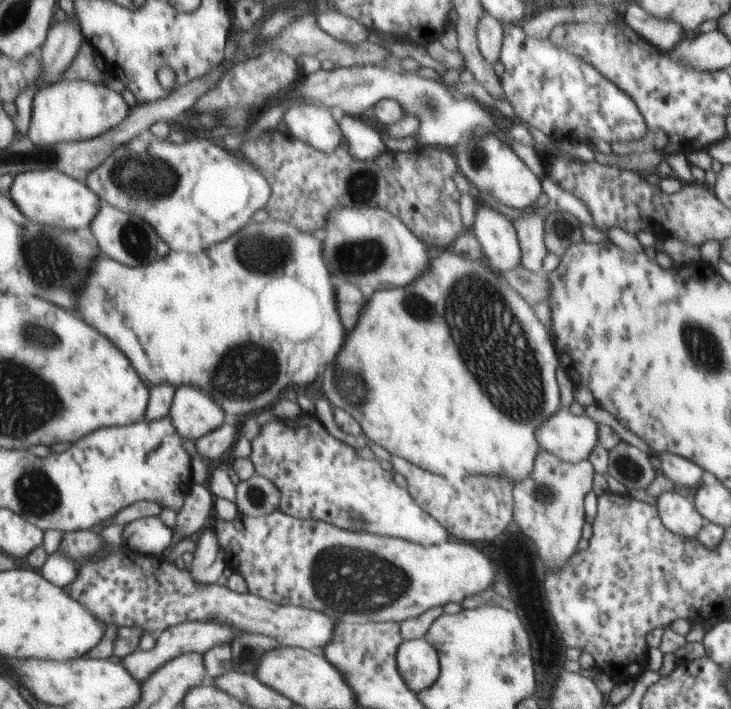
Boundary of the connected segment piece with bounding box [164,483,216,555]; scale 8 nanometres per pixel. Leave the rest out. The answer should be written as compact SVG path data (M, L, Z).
M205 483L192 485L186 500L184 500L182 512L178 512L176 515L176 526L171 529L174 540L164 550L164 555L168 554L172 550L172 546L182 538L193 537L194 534L202 533L202 530L210 524L208 520L210 520L215 499Z

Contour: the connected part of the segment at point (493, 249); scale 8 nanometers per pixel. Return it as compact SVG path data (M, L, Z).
M488 206L476 209L474 224L470 228L488 257L491 270L506 272L521 266L521 249L513 222L502 212Z

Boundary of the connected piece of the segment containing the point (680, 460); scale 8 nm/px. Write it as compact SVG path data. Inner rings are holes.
M662 452L657 457L657 468L663 472L666 478L669 478L676 485L686 486L688 488L697 488L702 482L704 468L694 464L692 460L687 460L682 456Z

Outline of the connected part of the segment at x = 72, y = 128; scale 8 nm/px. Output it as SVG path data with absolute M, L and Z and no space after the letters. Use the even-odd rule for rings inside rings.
M62 79L38 90L35 104L32 104L32 120L27 138L40 147L94 139L116 128L131 110L120 93L108 89L102 83Z

